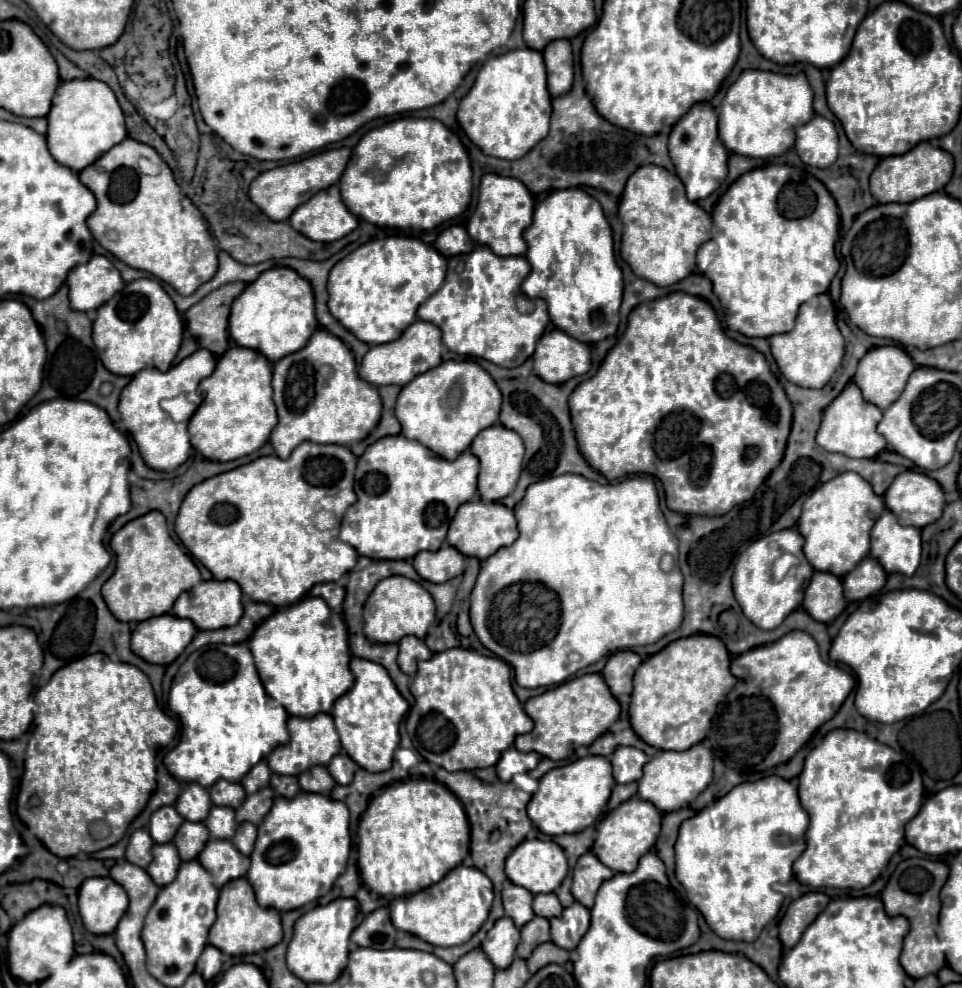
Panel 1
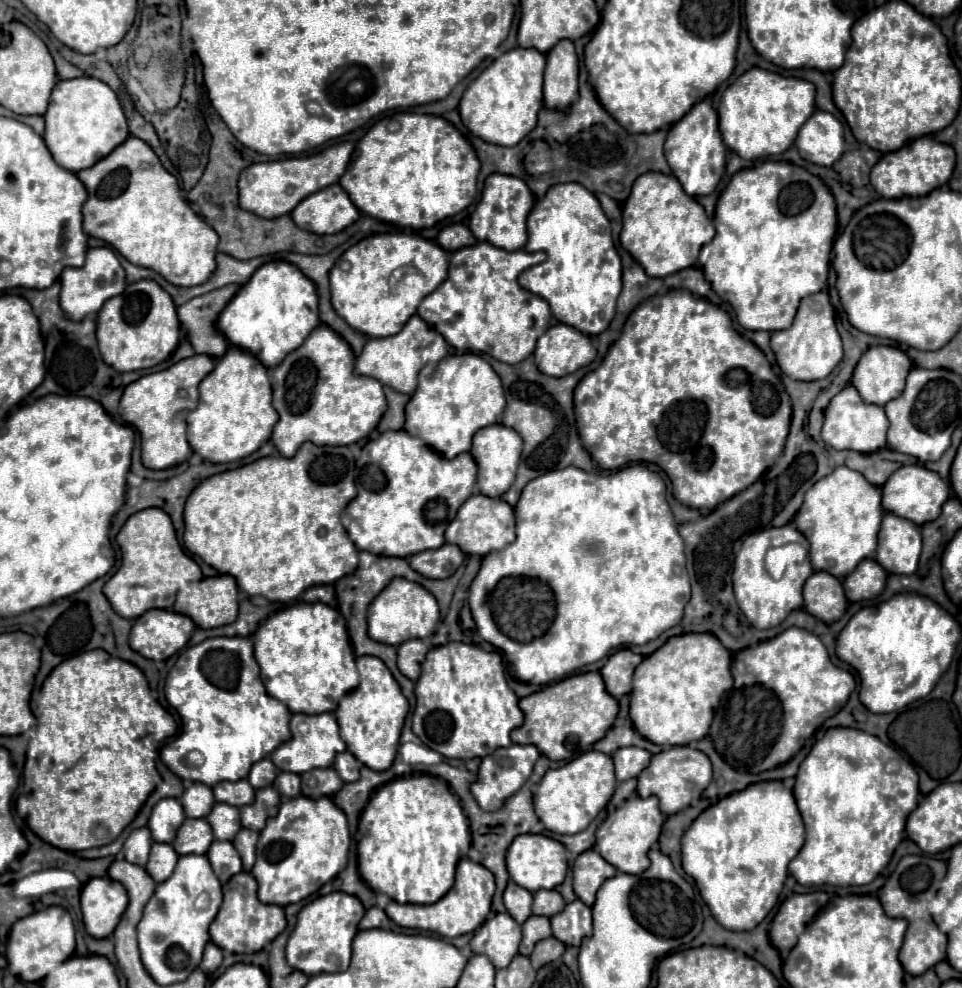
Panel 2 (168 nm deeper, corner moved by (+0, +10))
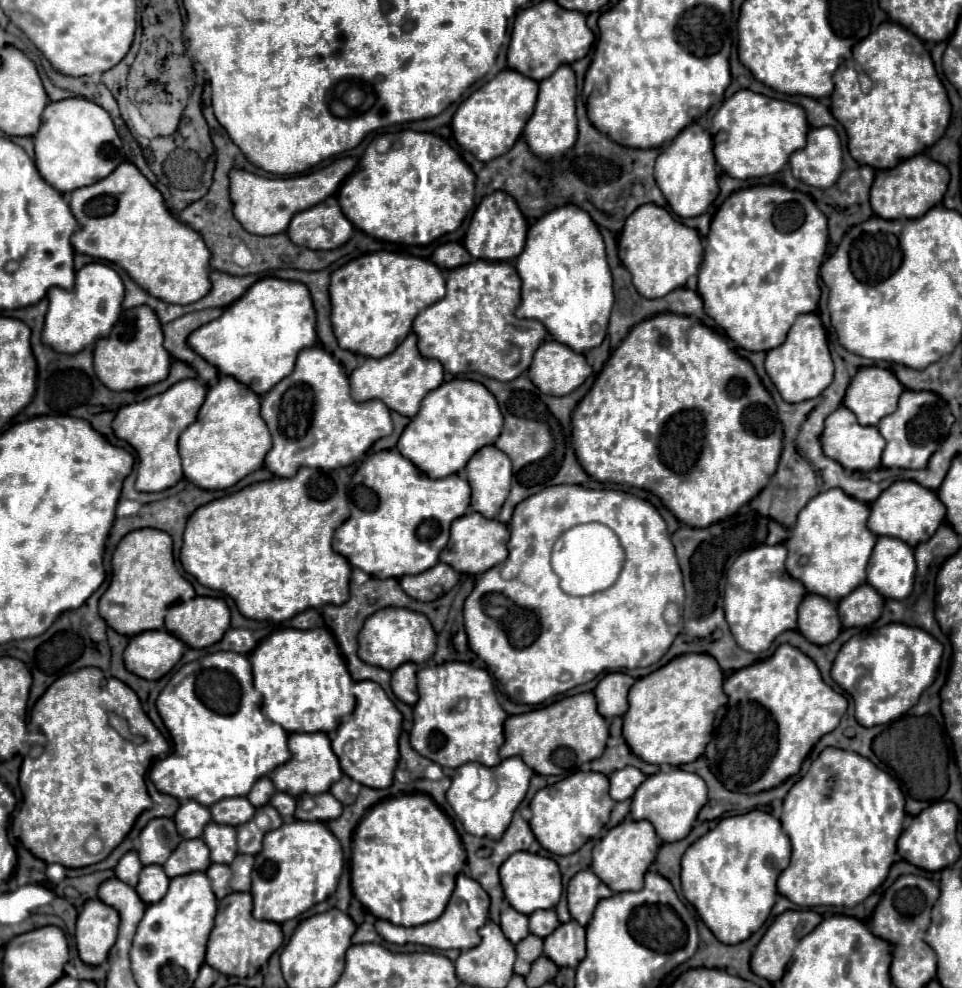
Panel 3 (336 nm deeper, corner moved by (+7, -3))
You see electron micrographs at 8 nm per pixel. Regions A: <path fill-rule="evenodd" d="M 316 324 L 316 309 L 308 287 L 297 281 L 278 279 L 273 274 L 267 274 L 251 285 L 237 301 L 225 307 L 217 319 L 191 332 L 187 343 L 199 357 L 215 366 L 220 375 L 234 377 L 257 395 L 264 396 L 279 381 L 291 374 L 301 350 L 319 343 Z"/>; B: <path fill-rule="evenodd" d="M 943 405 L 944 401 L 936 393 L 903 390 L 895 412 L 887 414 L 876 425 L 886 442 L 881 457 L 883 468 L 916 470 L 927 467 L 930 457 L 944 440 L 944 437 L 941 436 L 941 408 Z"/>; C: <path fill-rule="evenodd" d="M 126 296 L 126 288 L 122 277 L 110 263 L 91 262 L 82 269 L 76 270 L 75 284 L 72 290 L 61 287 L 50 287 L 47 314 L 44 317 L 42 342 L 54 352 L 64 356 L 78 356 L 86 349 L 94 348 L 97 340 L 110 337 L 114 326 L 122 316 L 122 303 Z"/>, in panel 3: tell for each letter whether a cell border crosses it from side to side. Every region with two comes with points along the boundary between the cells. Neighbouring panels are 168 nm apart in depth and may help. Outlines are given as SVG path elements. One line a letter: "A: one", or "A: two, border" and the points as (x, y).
A: one
B: one
C: one

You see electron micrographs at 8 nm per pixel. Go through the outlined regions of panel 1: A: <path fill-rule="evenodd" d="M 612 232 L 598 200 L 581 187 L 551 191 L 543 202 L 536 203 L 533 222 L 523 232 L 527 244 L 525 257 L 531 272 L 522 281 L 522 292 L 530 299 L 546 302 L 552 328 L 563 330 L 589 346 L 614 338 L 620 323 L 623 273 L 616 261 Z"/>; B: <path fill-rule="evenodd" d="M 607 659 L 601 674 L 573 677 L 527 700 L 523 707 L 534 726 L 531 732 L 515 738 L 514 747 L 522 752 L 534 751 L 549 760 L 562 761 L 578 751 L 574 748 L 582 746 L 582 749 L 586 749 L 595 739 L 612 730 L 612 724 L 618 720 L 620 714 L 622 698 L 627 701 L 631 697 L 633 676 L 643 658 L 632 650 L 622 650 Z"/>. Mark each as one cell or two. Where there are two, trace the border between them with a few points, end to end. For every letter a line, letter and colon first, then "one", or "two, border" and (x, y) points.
A: one
B: two, border (601, 674), (610, 693), (620, 703)

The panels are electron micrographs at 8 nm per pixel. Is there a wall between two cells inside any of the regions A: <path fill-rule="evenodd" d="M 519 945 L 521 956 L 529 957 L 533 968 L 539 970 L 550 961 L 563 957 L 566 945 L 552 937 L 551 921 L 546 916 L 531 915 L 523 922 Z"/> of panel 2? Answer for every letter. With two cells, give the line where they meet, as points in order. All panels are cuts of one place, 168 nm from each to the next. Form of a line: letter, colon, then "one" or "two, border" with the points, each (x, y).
A: two, border (551, 936), (540, 939), (529, 953), (529, 957)

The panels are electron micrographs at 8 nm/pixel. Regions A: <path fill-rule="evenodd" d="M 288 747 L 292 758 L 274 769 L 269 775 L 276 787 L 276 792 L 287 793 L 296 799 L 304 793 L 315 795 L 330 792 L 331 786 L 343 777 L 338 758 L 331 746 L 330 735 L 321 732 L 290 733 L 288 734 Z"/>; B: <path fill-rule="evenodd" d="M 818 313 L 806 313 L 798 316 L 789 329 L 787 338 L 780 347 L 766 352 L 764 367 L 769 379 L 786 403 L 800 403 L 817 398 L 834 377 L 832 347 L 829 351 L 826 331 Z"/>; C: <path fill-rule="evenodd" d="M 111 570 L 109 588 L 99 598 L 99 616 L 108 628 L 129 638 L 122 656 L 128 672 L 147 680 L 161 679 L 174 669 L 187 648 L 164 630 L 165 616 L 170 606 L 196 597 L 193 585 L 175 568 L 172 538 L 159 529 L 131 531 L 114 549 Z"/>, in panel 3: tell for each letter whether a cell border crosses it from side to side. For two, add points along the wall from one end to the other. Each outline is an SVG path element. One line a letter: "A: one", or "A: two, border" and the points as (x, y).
A: one
B: one
C: two, border (163, 628), (146, 630), (129, 638)

